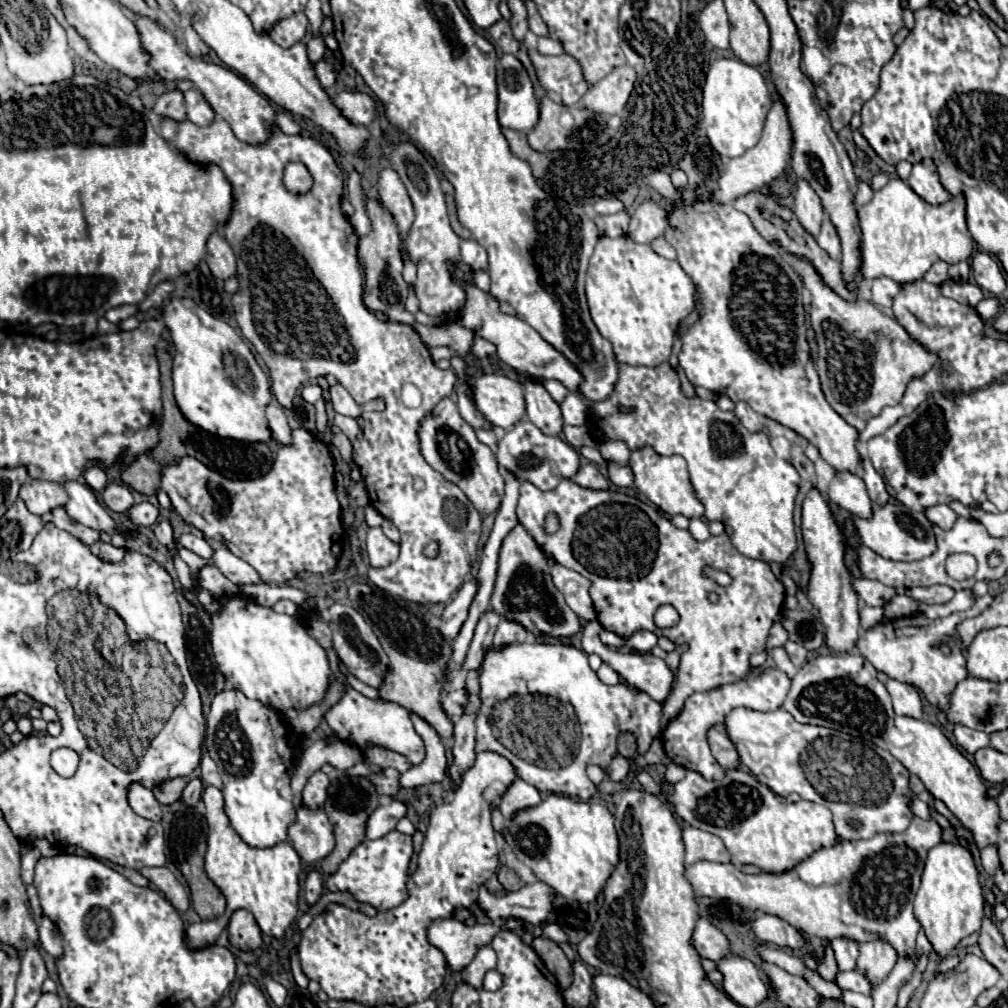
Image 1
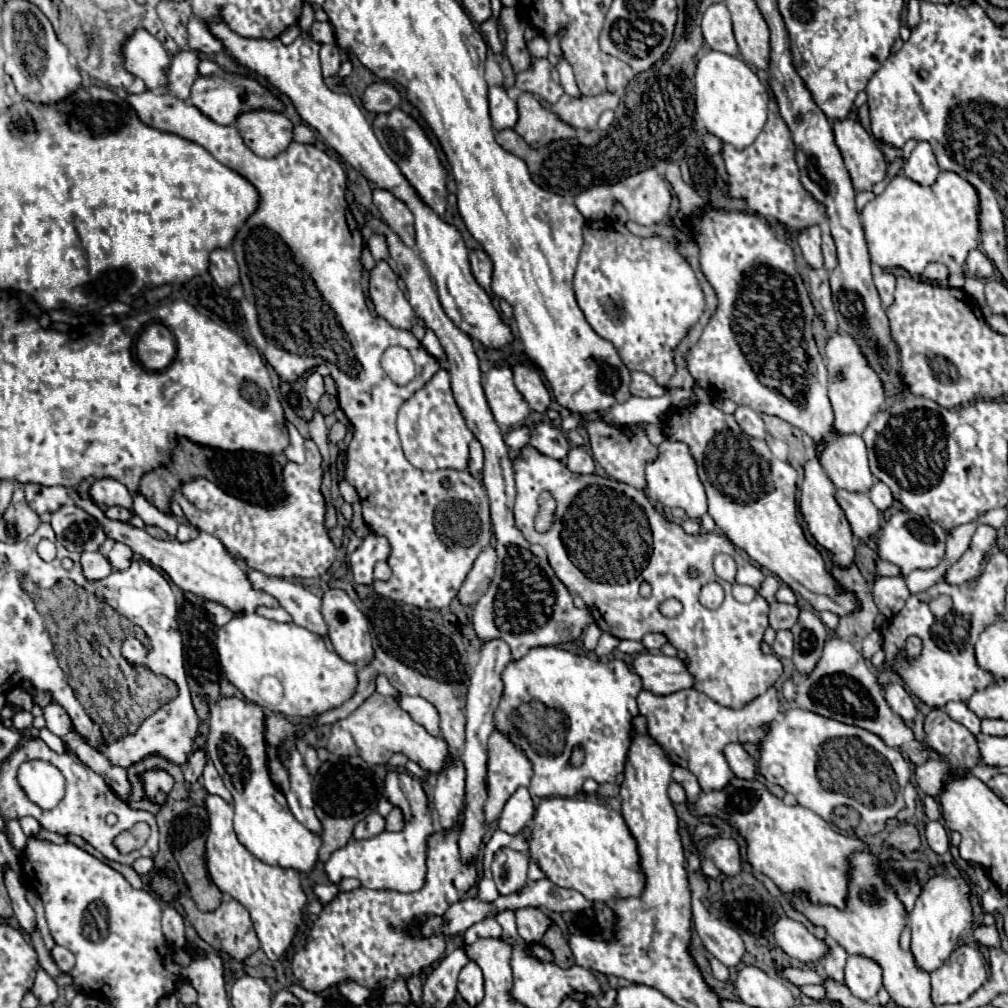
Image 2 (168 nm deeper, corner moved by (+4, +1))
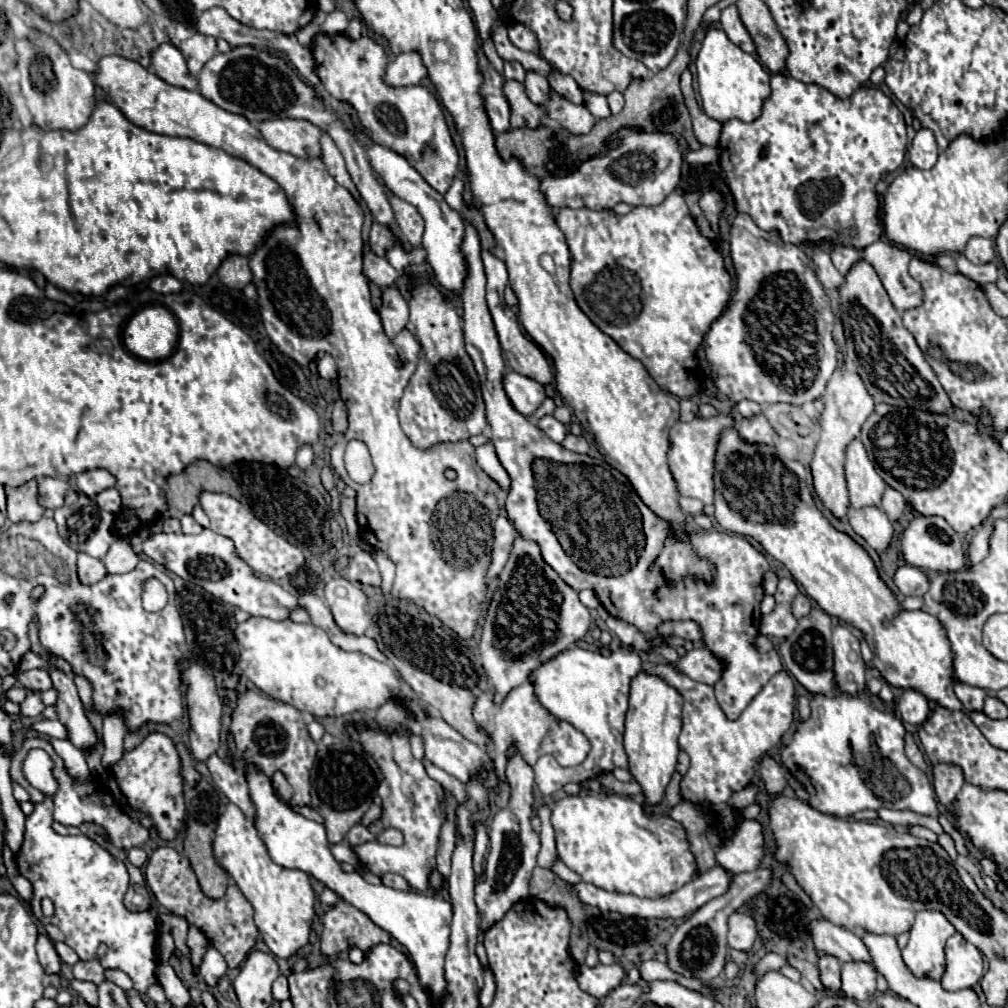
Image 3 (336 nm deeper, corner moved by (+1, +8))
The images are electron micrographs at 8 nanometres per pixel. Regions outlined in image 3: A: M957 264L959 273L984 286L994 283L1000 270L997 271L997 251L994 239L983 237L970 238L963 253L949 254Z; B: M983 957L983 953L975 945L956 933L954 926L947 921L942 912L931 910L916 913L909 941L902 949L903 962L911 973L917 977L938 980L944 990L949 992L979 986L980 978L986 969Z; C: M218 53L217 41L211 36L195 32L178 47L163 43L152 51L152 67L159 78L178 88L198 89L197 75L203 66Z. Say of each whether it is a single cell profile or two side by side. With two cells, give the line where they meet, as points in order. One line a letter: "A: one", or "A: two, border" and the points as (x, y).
A: two, border (962, 253), (973, 263), (994, 262)
B: two, border (956, 933), (945, 942), (945, 969), (940, 980)
C: two, border (178, 47), (178, 50), (186, 59), (187, 68), (196, 75)

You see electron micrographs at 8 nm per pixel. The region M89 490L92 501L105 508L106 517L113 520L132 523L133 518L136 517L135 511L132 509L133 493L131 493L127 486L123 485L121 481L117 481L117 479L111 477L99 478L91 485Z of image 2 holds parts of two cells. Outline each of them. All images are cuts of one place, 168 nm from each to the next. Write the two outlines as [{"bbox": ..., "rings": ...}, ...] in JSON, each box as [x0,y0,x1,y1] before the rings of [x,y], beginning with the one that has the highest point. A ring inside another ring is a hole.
[{"bbox":[89,478,133,509],"rings":[[[99,478],[89,490],[92,501],[101,507],[120,506],[125,509],[133,507],[133,493],[117,479]]]},{"bbox":[105,506,136,523],"rings":[[[113,506],[105,507],[105,516],[113,520],[132,523],[133,518],[136,517],[133,509],[125,509],[125,507]]]}]

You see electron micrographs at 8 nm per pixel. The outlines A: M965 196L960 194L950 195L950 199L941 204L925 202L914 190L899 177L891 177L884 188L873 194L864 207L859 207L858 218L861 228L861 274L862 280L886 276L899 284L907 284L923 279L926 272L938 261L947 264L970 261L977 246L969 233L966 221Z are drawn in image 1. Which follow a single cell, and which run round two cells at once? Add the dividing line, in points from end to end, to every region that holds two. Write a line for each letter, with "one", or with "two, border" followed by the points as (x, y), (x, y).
A: one

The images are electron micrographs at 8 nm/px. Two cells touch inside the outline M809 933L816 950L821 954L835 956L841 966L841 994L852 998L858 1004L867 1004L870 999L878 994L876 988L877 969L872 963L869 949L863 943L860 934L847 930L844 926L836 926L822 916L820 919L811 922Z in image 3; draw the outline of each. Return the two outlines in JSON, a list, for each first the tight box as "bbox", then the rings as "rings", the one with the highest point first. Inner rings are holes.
[{"bbox":[809,916,872,963],"rings":[[[821,916],[820,919],[811,922],[809,933],[816,950],[821,954],[835,956],[840,963],[872,963],[869,949],[863,943],[860,934],[851,932],[844,926],[836,926]]]},{"bbox":[841,962,878,1004],"rings":[[[845,962],[841,966],[841,994],[858,1004],[867,1004],[878,994],[876,988],[877,969],[873,963]]]}]

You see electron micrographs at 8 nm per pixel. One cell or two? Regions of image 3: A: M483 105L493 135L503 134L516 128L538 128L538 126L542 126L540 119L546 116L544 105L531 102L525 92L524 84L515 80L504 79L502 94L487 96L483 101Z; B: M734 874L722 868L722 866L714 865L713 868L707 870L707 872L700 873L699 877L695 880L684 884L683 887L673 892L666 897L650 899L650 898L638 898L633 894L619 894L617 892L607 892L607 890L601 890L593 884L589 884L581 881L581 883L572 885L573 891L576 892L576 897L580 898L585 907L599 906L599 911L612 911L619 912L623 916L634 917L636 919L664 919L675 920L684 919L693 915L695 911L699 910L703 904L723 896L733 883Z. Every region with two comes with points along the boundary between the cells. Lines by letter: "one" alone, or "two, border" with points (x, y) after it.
A: two, border (501, 94), (509, 104), (509, 125), (511, 128)
B: one

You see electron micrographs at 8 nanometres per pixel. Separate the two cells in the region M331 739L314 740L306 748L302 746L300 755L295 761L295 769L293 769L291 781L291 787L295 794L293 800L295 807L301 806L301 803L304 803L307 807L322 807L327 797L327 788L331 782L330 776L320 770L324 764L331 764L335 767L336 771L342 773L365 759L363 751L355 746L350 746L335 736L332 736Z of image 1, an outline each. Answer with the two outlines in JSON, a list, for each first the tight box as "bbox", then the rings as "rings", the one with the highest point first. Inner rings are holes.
[{"bbox":[291,736,365,807],"rings":[[[332,736],[331,739],[314,740],[306,748],[302,746],[300,755],[295,761],[291,781],[291,787],[295,794],[293,800],[295,807],[299,807],[303,803],[302,791],[308,778],[316,770],[320,770],[324,764],[331,764],[336,771],[342,773],[365,759],[363,751],[355,746],[350,746],[335,736]]]},{"bbox":[302,770,330,807],"rings":[[[316,770],[306,781],[302,791],[302,800],[307,807],[322,807],[327,797],[330,776],[322,770]]]}]

